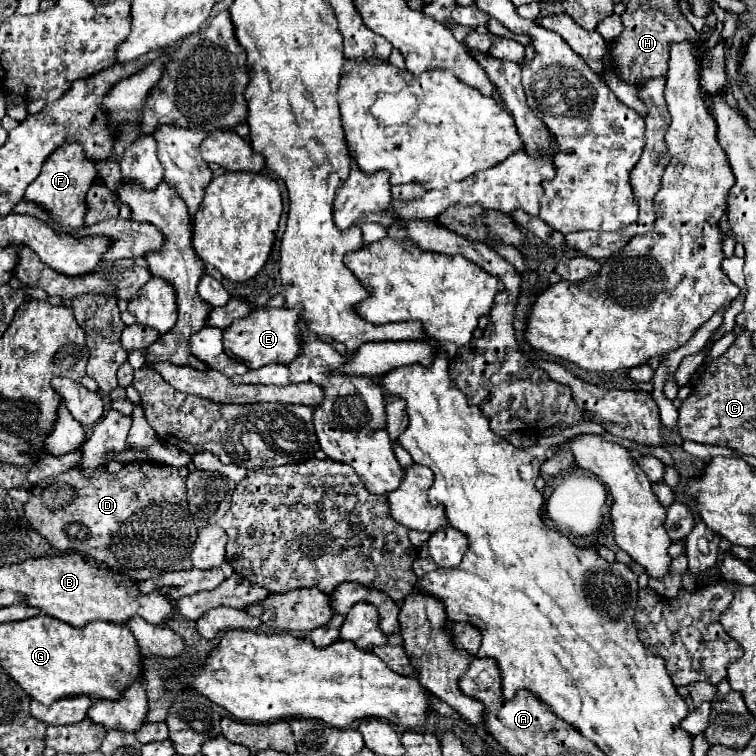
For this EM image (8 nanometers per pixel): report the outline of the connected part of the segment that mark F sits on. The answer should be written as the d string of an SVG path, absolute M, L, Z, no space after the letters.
M68 144L52 152L52 156L44 162L38 178L28 186L24 200L34 202L48 214L46 224L56 234L72 234L84 226L84 196L90 190L92 176L96 176L94 162L84 156L80 144Z

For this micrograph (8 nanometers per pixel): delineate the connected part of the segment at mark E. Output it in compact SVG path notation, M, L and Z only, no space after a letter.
M258 308L252 316L232 324L232 328L224 330L224 350L226 354L238 362L246 362L248 368L262 368L270 362L290 364L302 352L302 330L298 328L300 310L298 308Z

